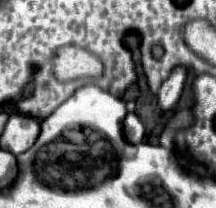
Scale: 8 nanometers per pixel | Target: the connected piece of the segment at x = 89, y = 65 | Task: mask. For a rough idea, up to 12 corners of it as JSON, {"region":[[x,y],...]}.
{"region":[[81,47],[53,57],[59,81],[99,77],[101,61]]}

